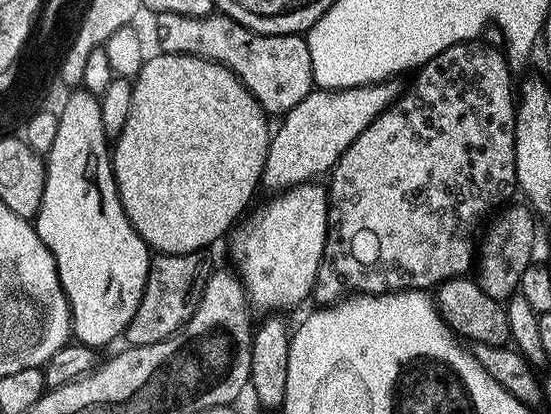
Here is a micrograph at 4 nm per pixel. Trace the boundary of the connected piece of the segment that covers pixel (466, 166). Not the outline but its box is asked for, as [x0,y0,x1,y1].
[311,40,518,307]

